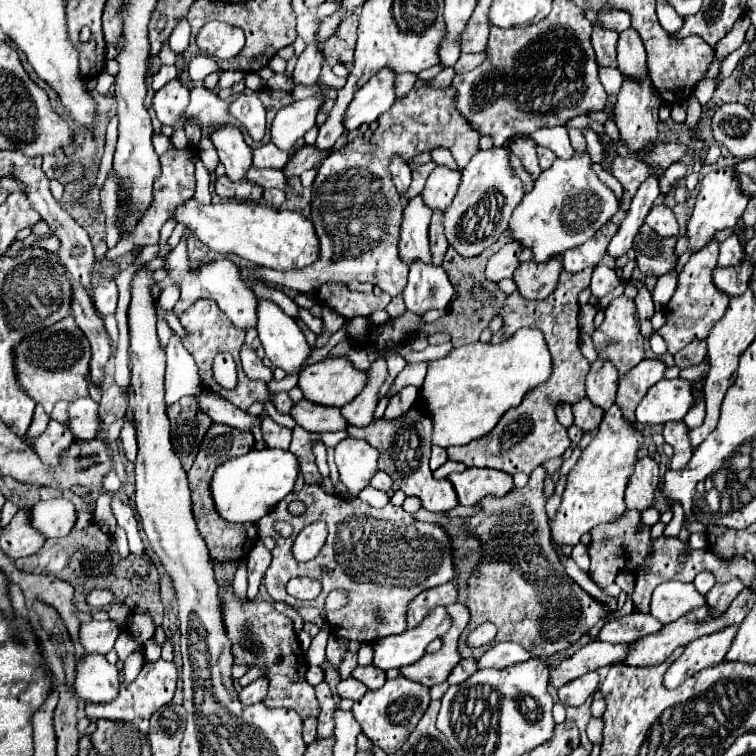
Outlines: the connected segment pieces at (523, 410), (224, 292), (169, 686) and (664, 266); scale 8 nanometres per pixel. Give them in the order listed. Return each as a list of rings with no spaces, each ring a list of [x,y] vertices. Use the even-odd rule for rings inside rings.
[[[587,267],[579,273],[561,271],[557,289],[543,301],[527,301],[517,291],[511,293],[503,307],[497,311],[497,315],[503,319],[503,339],[509,339],[517,329],[531,327],[541,329],[547,341],[547,347],[551,351],[551,363],[553,371],[545,383],[535,387],[535,391],[527,391],[523,397],[523,403],[519,407],[507,411],[503,419],[499,421],[499,427],[491,431],[491,435],[485,435],[483,439],[475,439],[475,443],[467,443],[461,447],[447,447],[447,457],[451,461],[459,461],[465,467],[487,467],[487,469],[499,469],[509,475],[515,473],[531,473],[535,467],[539,467],[543,461],[561,457],[571,441],[567,437],[567,429],[559,425],[555,417],[555,407],[559,401],[581,401],[585,397],[585,375],[589,371],[589,361],[579,351],[579,293],[589,287],[593,269]]]
[[[184,237],[179,245],[165,257],[163,267],[169,271],[171,281],[181,289],[181,299],[175,305],[175,313],[181,315],[189,305],[193,305],[197,299],[213,299],[217,301],[219,309],[243,331],[249,327],[255,327],[255,307],[257,307],[257,297],[255,293],[239,279],[239,267],[231,259],[219,259],[215,263],[205,263],[201,267],[193,267],[187,255],[187,237]]]
[[[159,659],[157,663],[145,663],[145,667],[141,669],[135,681],[121,683],[119,695],[111,703],[85,703],[85,717],[91,721],[111,719],[111,721],[130,722],[147,736],[151,715],[173,699],[175,687],[177,687],[175,663],[163,661],[163,659]]]
[[[647,223],[635,235],[635,263],[645,275],[665,275],[675,267],[675,241],[677,237],[659,237]]]

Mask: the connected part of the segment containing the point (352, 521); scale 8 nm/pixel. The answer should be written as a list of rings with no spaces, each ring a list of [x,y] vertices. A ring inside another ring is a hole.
[[[305,485],[299,493],[291,493],[289,497],[279,501],[271,515],[265,515],[257,523],[257,531],[261,537],[275,539],[275,549],[271,551],[273,561],[265,573],[265,587],[275,601],[285,601],[295,607],[323,609],[325,597],[331,589],[345,589],[349,593],[351,599],[349,605],[343,607],[343,611],[327,613],[333,635],[343,639],[371,643],[387,635],[403,633],[407,629],[407,603],[415,599],[421,591],[443,585],[453,577],[451,541],[441,527],[415,521],[407,511],[403,511],[403,507],[395,507],[391,503],[383,509],[375,509],[361,499],[345,501],[337,495],[327,495],[321,485]],[[293,499],[299,499],[307,505],[301,521],[295,521],[295,515],[287,511],[287,505]],[[275,521],[289,521],[295,529],[295,535],[313,521],[325,521],[327,541],[315,559],[299,563],[291,555],[291,541],[295,539],[295,535],[291,535],[289,539],[275,535]],[[291,577],[311,577],[321,581],[321,595],[315,601],[293,599],[285,591],[285,585]]]

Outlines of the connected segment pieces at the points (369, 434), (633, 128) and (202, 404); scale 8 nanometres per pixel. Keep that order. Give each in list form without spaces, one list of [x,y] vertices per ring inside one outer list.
[[[413,405],[407,415],[395,421],[377,419],[369,423],[367,427],[349,427],[349,435],[357,439],[365,439],[367,443],[375,445],[379,451],[379,469],[385,471],[393,483],[399,485],[399,489],[407,497],[421,499],[421,505],[431,513],[449,511],[457,505],[457,495],[447,479],[433,479],[429,469],[429,453],[431,453],[431,431],[433,423],[427,413],[421,411],[419,405]]]
[[[651,77],[637,81],[625,79],[617,105],[615,123],[619,127],[621,139],[625,139],[631,151],[647,149],[657,139],[657,111],[661,107],[659,93],[651,87]]]
[[[197,393],[195,399],[199,403],[199,411],[209,415],[215,423],[223,423],[235,429],[251,429],[251,425],[261,425],[261,417],[247,415],[247,411],[241,411],[223,397]]]

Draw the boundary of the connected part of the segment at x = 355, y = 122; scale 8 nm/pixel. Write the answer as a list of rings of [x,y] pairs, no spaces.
[[[381,69],[379,75],[371,77],[365,87],[361,87],[353,101],[349,103],[349,109],[345,111],[343,127],[345,131],[355,131],[363,123],[377,121],[379,115],[389,111],[389,107],[395,103],[395,91],[393,91],[395,73],[389,69]]]

